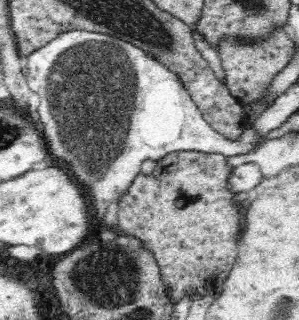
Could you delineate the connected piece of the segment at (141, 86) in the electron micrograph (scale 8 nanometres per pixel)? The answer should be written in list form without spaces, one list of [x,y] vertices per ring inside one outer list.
[[[79,29],[59,33],[43,48],[28,55],[27,72],[31,82],[31,96],[41,96],[39,124],[49,143],[51,154],[60,163],[75,170],[79,183],[89,192],[97,209],[98,222],[103,220],[108,206],[122,195],[126,186],[140,171],[141,163],[150,158],[159,160],[177,151],[201,151],[221,153],[227,158],[249,156],[263,144],[283,136],[283,130],[263,133],[259,129],[245,127],[234,139],[219,134],[204,120],[201,110],[192,98],[179,75],[155,53],[138,45],[118,39],[116,36]]]

